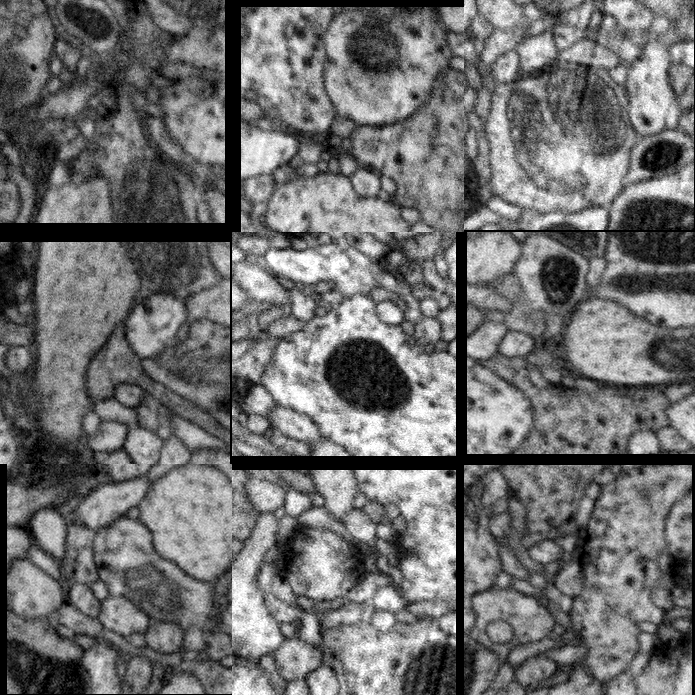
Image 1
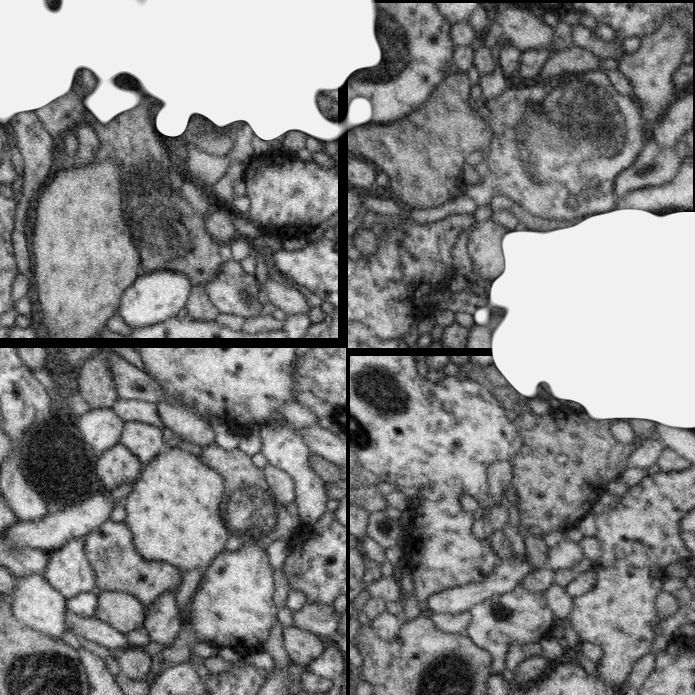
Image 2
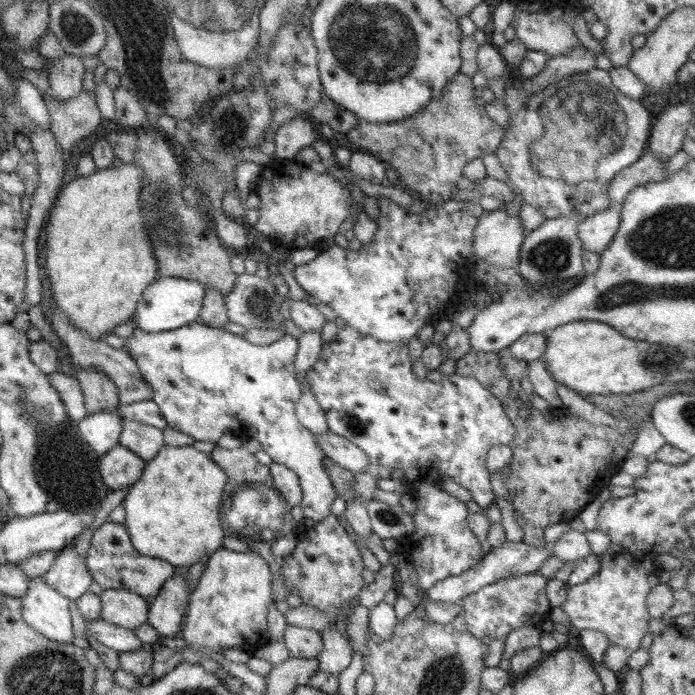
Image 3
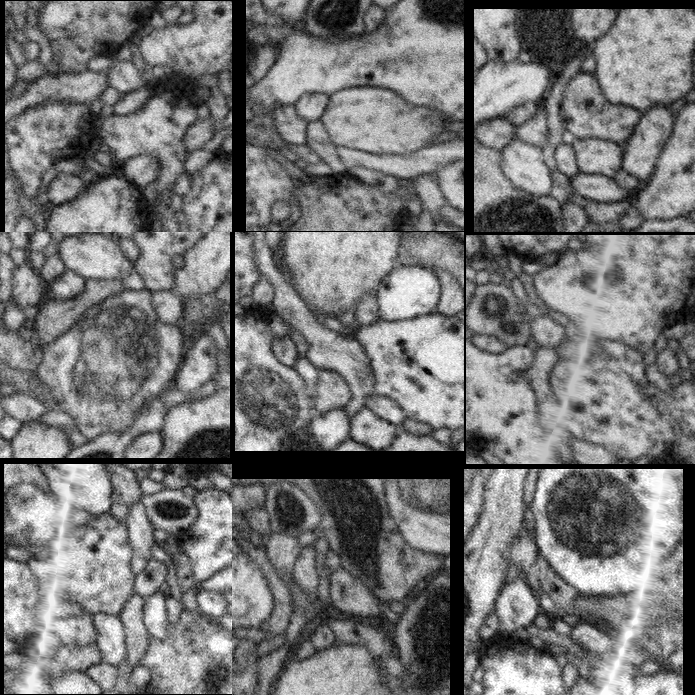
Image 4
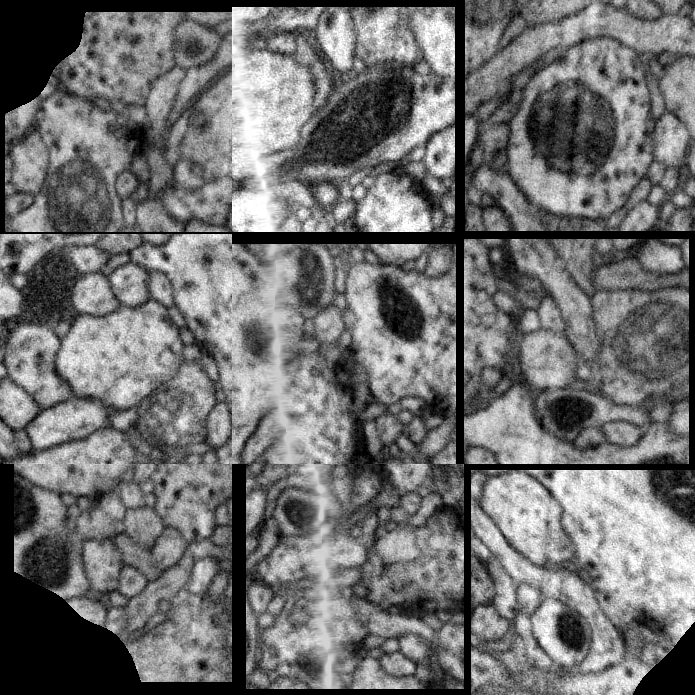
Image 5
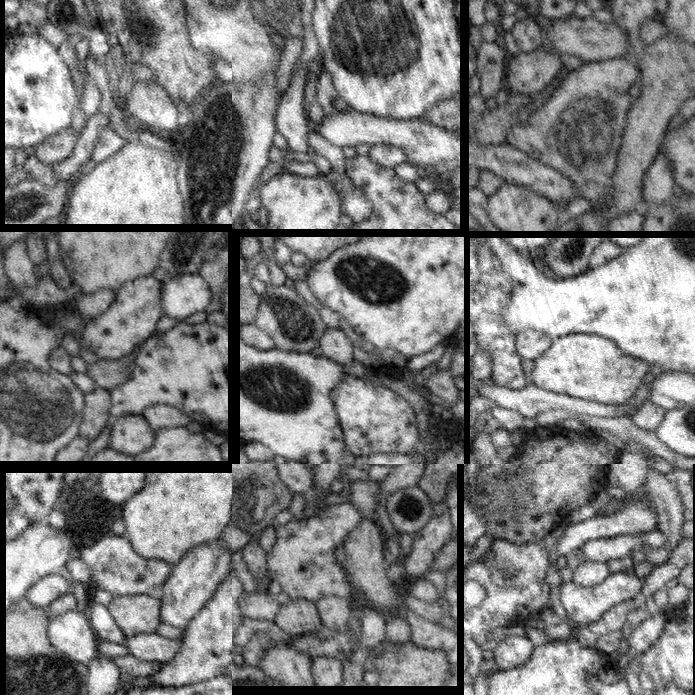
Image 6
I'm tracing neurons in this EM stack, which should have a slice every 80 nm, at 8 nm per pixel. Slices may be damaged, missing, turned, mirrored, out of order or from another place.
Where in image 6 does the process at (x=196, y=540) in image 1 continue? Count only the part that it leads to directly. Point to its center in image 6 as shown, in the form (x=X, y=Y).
(x=188, y=499)

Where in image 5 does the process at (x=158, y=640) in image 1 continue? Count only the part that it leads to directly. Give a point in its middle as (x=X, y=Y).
(x=78, y=419)

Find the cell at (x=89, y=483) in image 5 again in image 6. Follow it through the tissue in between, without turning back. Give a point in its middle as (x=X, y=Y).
(x=223, y=632)

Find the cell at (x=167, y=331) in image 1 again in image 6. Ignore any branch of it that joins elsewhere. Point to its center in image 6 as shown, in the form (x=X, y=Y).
(x=183, y=296)

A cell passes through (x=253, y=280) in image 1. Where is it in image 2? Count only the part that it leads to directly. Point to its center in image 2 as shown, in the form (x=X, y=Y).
(x=282, y=296)

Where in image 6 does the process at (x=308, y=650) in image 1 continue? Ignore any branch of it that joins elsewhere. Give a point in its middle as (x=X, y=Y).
(x=300, y=617)

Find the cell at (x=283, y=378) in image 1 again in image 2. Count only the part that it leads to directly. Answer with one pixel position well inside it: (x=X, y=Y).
(x=434, y=441)

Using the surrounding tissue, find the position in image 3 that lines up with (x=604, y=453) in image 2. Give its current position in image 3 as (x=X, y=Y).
(x=602, y=445)

